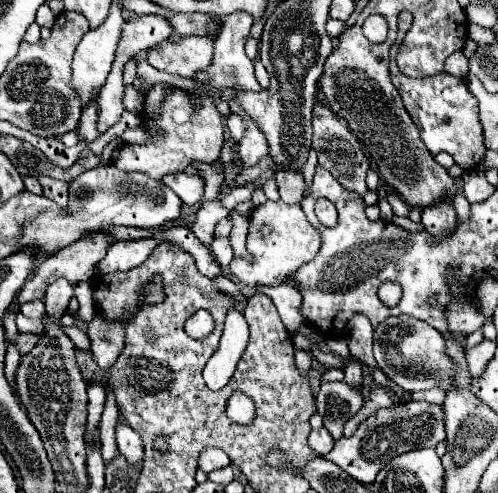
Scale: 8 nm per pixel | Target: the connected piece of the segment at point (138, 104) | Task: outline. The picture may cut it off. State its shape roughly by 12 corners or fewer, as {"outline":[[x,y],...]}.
{"outline":[[126,86],[122,104],[128,112],[140,114],[144,108],[144,96]]}

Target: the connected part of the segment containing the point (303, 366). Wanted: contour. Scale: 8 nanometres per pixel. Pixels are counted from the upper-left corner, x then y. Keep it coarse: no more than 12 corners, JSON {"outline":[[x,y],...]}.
{"outline":[[296,350],[296,368],[308,374],[312,358],[304,350]]}

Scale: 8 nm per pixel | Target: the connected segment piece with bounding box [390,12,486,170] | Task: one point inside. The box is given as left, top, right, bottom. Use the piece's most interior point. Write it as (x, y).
(444, 111)

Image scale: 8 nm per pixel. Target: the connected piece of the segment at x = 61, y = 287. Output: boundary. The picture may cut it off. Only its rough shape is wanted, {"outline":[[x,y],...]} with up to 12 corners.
{"outline":[[58,278],[46,290],[46,312],[60,322],[74,296],[66,278]]}

